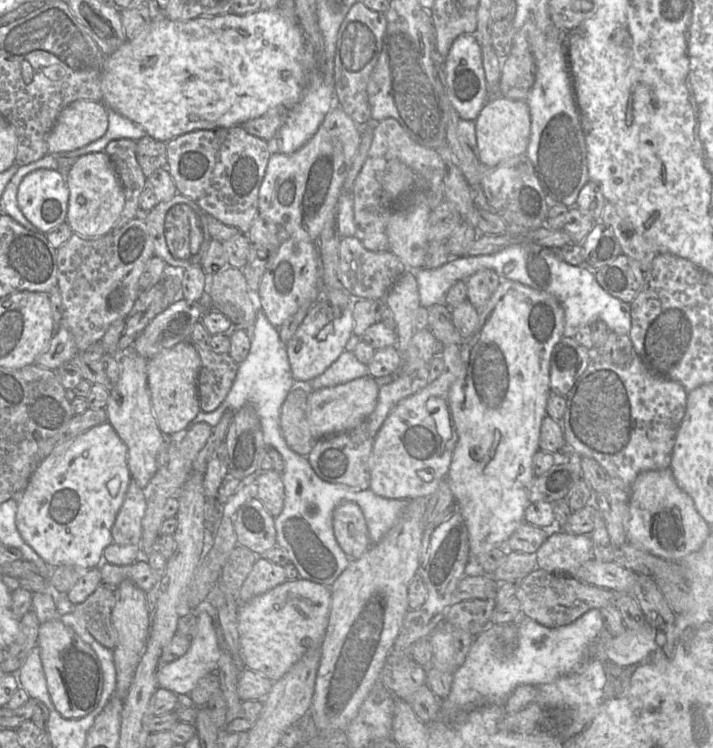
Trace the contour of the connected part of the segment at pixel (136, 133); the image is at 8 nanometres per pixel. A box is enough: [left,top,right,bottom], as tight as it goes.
[53,108,147,158]

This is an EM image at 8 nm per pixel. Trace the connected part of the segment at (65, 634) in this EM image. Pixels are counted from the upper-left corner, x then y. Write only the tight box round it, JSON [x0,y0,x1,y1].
[37,618,103,719]

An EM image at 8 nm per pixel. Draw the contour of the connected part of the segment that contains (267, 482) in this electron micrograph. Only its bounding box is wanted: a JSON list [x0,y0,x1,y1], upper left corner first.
[255,469,284,518]

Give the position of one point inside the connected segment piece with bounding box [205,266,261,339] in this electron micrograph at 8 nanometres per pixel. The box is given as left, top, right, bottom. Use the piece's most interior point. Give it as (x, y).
(229, 286)

